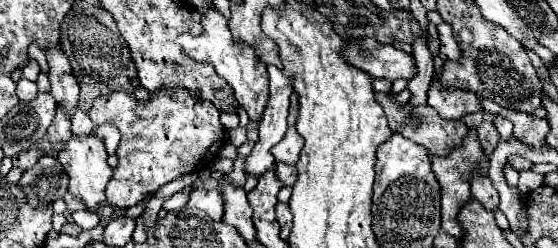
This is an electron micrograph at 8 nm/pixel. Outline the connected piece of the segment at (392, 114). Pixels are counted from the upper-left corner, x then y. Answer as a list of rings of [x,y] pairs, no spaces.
[[[376,93],[376,101],[382,105],[384,115],[388,119],[388,125],[394,133],[400,133],[402,137],[426,147],[432,155],[446,155],[452,147],[460,145],[464,133],[468,131],[468,127],[458,119],[458,121],[448,121],[442,119],[436,109],[432,109],[430,105],[412,105],[412,103],[398,103],[396,101],[396,93]]]

